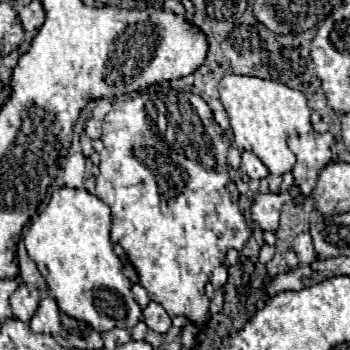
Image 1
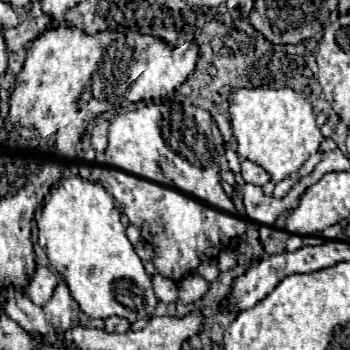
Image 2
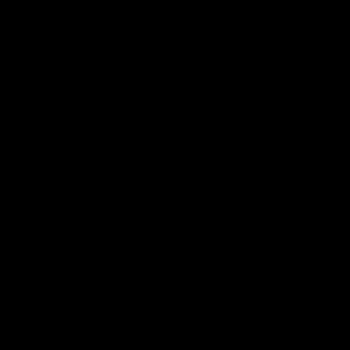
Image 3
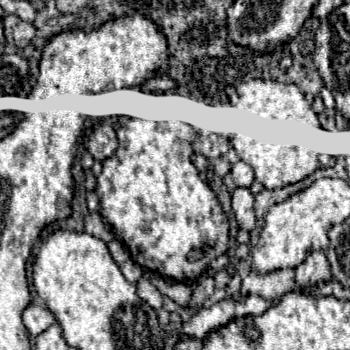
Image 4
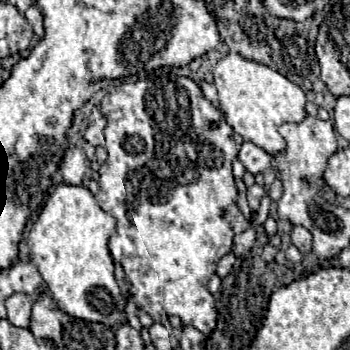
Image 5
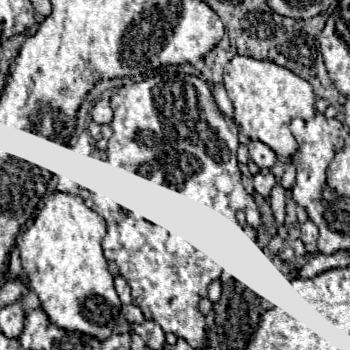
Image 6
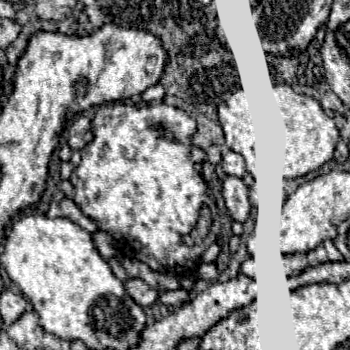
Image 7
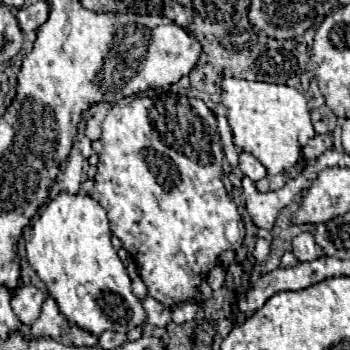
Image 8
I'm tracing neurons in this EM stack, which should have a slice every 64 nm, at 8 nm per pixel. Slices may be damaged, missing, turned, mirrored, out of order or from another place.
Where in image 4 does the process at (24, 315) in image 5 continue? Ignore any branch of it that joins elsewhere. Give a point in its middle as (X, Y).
(35, 320)

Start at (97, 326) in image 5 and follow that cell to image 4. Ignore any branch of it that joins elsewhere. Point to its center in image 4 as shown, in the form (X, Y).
(51, 348)

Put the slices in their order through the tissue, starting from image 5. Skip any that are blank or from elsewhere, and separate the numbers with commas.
5, 6, 1, 8, 2, 7, 4

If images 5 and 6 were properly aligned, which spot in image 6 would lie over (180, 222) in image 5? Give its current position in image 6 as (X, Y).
(173, 245)

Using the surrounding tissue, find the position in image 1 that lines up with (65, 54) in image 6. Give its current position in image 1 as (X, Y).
(58, 68)

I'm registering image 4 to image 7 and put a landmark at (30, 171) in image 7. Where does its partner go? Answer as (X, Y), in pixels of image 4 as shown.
(53, 178)

